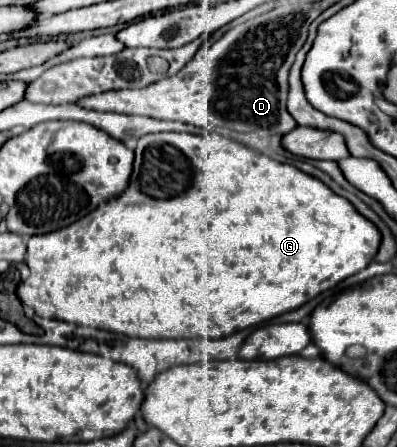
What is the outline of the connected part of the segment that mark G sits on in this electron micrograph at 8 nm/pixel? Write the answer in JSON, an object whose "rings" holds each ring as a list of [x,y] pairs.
{"rings":[[[159,132],[147,134],[137,140],[133,174],[129,186],[117,198],[111,198],[97,206],[93,212],[75,220],[73,224],[59,228],[51,234],[31,236],[27,242],[27,266],[31,270],[25,282],[19,282],[17,296],[23,304],[25,315],[39,326],[39,318],[63,320],[79,326],[101,328],[107,332],[119,332],[137,338],[225,338],[239,330],[257,326],[279,314],[299,308],[317,294],[337,286],[341,280],[363,270],[377,254],[381,244],[379,230],[361,216],[349,200],[333,194],[321,180],[297,170],[295,166],[275,162],[247,146],[223,138],[219,134],[179,134],[179,132]]]}

